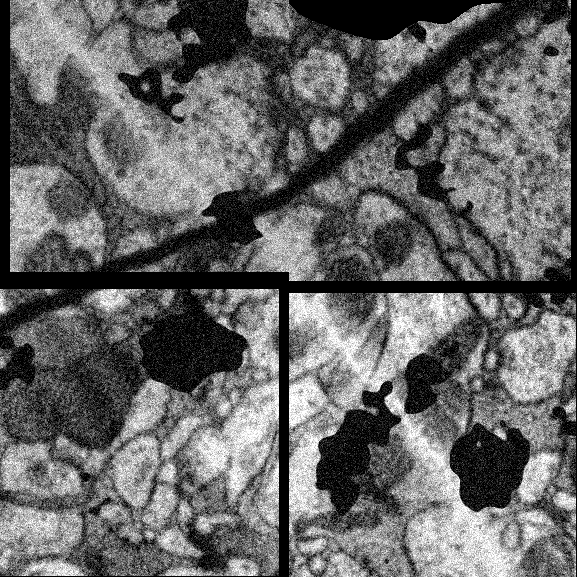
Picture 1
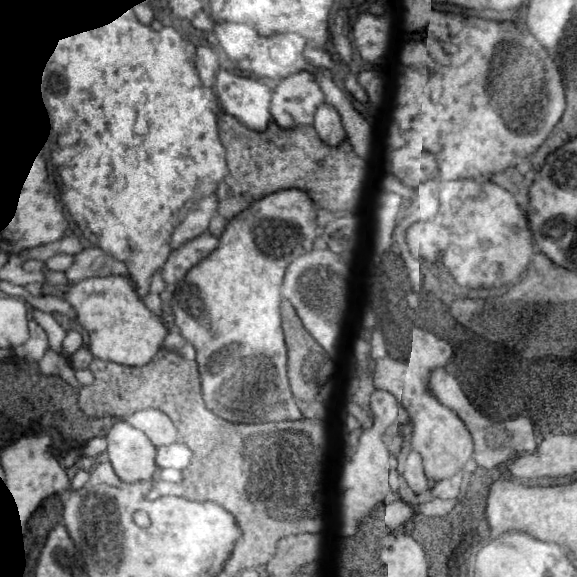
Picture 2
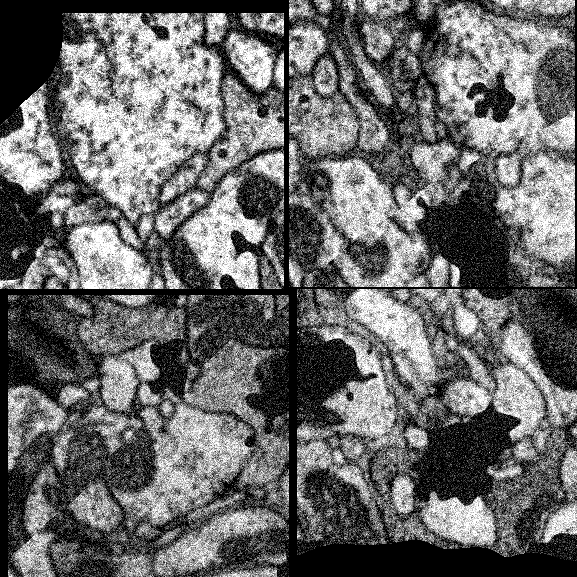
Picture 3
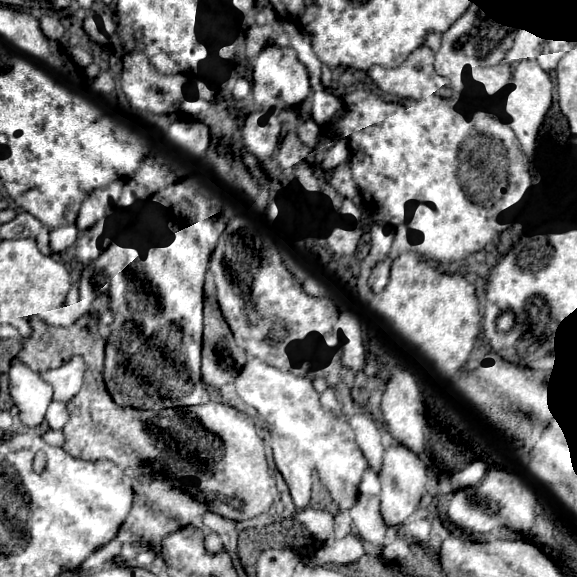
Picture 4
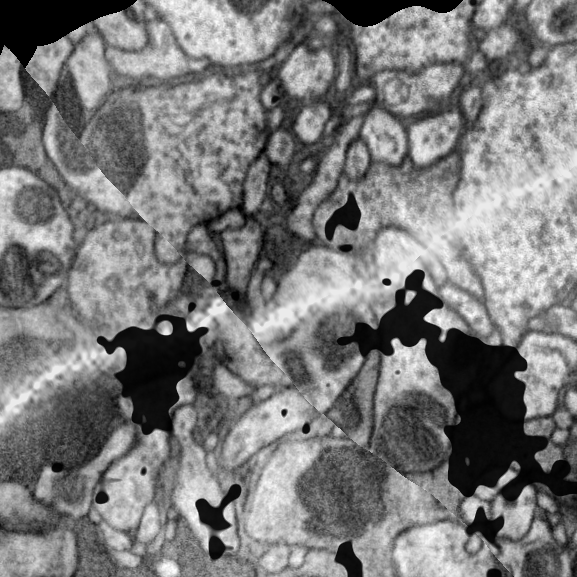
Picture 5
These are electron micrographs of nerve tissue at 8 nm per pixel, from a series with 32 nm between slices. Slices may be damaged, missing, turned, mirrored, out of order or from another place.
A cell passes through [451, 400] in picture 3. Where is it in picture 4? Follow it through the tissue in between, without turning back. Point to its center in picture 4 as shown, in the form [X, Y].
[370, 485]

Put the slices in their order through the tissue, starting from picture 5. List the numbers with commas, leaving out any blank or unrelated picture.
5, 2, 3, 1, 4

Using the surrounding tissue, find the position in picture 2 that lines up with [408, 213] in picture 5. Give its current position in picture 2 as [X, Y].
[273, 172]

